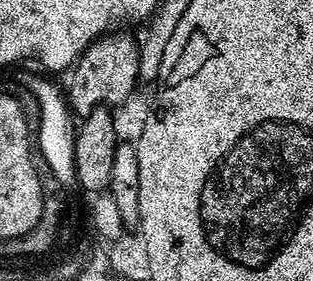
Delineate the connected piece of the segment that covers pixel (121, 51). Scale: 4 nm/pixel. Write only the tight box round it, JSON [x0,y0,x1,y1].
[64,32,140,119]

